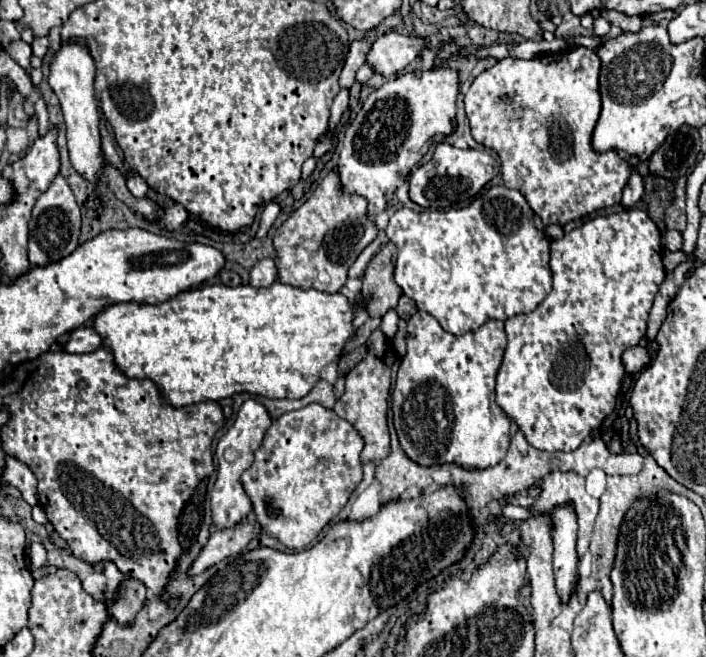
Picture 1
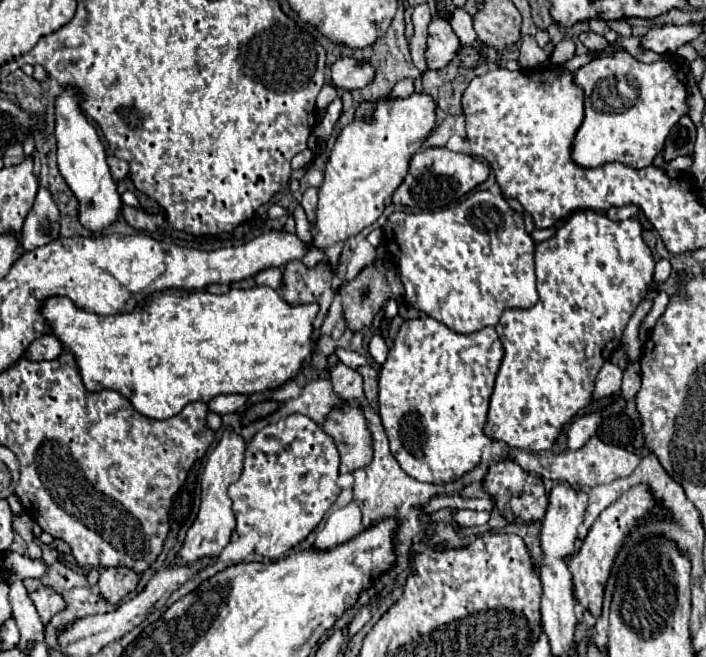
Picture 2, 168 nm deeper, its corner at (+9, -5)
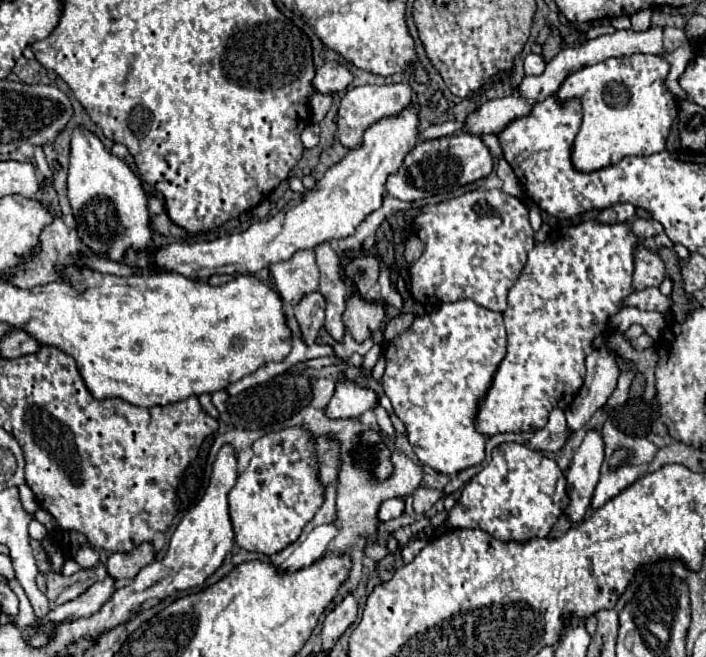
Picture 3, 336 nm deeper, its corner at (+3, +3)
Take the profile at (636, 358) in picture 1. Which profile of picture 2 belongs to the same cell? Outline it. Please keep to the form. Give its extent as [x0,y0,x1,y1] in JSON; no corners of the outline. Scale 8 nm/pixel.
[593,360,623,400]

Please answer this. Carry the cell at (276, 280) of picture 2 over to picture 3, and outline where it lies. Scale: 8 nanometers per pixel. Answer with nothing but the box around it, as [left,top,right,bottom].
[269,250,319,306]

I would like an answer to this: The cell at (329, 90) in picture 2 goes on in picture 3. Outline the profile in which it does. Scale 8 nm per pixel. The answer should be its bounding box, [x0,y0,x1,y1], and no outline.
[311,92,333,122]

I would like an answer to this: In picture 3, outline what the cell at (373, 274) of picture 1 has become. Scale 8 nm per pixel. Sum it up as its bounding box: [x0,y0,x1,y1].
[343,294,385,342]

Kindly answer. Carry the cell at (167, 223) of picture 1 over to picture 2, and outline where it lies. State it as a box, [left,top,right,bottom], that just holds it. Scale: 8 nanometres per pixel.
[107,156,129,182]

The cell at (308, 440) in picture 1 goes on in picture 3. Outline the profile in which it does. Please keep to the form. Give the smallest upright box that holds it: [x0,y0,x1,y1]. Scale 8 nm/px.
[229,428,325,554]

